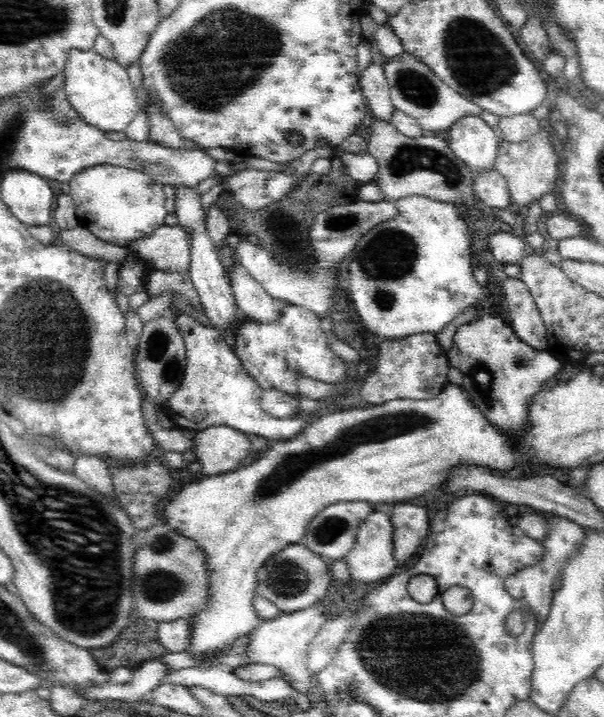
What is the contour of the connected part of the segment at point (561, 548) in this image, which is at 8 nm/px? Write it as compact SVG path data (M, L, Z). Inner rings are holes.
M549 512L543 514L548 521L548 536L541 543L544 547L542 558L534 566L518 570L516 574L510 574L505 580L508 594L529 606L529 610L533 612L537 620L538 628L546 622L550 612L553 594L555 593L552 590L552 582L561 577L567 560L576 554L576 551L581 547L583 540L587 537L585 532L588 530L585 526L576 524L563 516L559 516L559 514L550 514Z

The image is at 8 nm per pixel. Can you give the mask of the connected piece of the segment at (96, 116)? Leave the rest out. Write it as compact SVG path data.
M93 48L70 50L63 74L63 89L69 103L90 126L105 132L122 132L142 108L125 67L114 58L103 58L103 55Z

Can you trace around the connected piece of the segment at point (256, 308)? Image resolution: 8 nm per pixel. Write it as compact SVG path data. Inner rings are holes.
M236 261L227 274L229 285L236 300L240 315L247 320L273 323L282 318L282 305L269 296L264 287L249 275L241 263Z

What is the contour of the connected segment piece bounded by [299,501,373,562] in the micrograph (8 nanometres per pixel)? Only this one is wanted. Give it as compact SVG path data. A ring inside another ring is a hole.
M336 502L321 510L307 526L306 534L300 544L308 547L327 561L344 559L356 542L356 535L361 522L372 512L369 502Z

